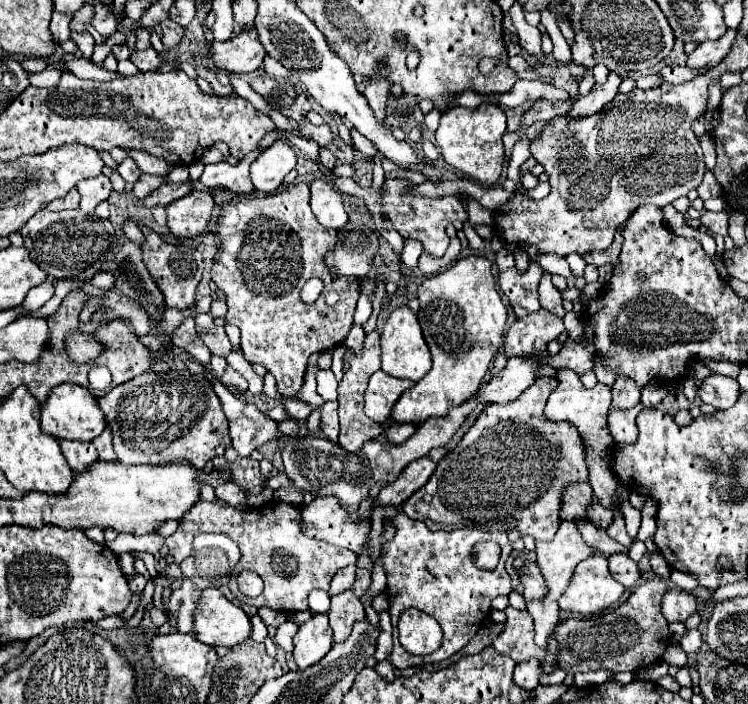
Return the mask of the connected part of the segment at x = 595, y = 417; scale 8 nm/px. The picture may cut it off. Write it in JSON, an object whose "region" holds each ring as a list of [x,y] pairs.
{"region":[[[560,370],[558,376],[558,386],[556,390],[552,390],[548,404],[546,404],[546,418],[562,418],[570,424],[576,426],[580,438],[584,440],[584,454],[586,454],[586,464],[588,464],[588,482],[594,490],[594,494],[598,496],[600,502],[604,502],[604,506],[612,508],[612,504],[616,504],[614,500],[614,492],[618,486],[618,480],[614,478],[612,468],[608,466],[608,450],[612,450],[612,436],[608,430],[608,408],[612,402],[612,394],[610,394],[610,386],[606,384],[596,384],[592,390],[586,390],[580,382],[580,378],[576,374],[572,374],[570,370]]]}

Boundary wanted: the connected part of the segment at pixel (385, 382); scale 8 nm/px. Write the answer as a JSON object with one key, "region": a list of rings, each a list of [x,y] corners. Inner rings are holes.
{"region":[[[378,370],[376,374],[372,374],[372,378],[368,382],[366,396],[364,396],[364,400],[366,400],[364,412],[368,414],[368,418],[372,418],[378,424],[388,422],[392,406],[402,396],[402,392],[412,386],[414,386],[412,380],[394,378],[390,374],[384,374],[382,370]]]}

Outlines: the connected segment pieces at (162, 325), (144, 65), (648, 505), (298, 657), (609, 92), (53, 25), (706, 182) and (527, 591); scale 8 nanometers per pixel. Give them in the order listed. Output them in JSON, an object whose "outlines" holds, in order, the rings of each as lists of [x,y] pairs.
{"outlines":[[[[170,308],[170,310],[166,310],[166,316],[162,318],[162,322],[158,322],[158,332],[160,332],[160,334],[166,334],[166,336],[172,336],[174,330],[176,330],[186,318],[192,318],[192,316],[196,316],[196,308],[188,310],[188,314],[184,314],[184,312],[176,310],[176,308]]],[[[154,48],[132,54],[132,62],[140,68],[140,72],[156,72],[162,66],[162,60]]],[[[646,498],[644,506],[642,506],[642,524],[640,524],[640,532],[638,532],[638,540],[648,540],[654,536],[656,532],[656,510],[658,510],[658,502],[654,498]]],[[[312,614],[294,636],[294,660],[300,670],[316,664],[332,648],[332,628],[328,614]]],[[[614,72],[608,76],[608,82],[594,88],[588,96],[578,98],[572,108],[568,110],[568,118],[582,118],[582,116],[592,116],[596,112],[600,112],[608,102],[614,100],[614,96],[618,94],[618,86],[620,86],[620,76],[616,76]]],[[[52,12],[52,20],[50,20],[50,32],[58,42],[64,42],[70,38],[70,24],[72,14],[60,14],[60,12]]],[[[706,170],[706,176],[704,176],[702,184],[698,186],[698,194],[700,194],[702,200],[714,198],[714,196],[722,196],[722,188],[718,186],[718,180],[716,180],[712,170]]],[[[526,560],[520,568],[518,568],[518,574],[520,574],[520,582],[524,584],[524,598],[526,600],[532,600],[532,598],[544,598],[544,594],[548,594],[546,586],[544,586],[544,578],[538,570],[538,566],[530,560]]]]}

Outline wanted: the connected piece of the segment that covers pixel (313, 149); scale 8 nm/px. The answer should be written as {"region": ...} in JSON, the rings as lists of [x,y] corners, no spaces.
{"region":[[[291,134],[290,136],[288,136],[288,138],[281,139],[287,140],[287,142],[300,148],[308,158],[318,162],[320,165],[323,165],[319,159],[319,146],[315,142],[308,142],[306,140],[302,140],[301,138]]]}

